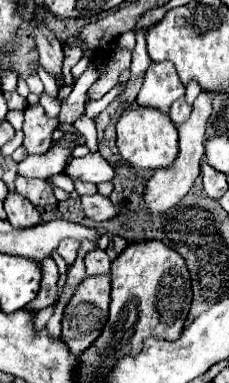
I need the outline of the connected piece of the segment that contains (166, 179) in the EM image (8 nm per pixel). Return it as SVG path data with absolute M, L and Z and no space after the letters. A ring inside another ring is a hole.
M202 92L192 106L192 114L190 114L188 122L178 126L180 154L176 158L176 164L170 166L168 170L156 170L144 188L144 204L146 204L150 216L164 214L164 212L176 208L176 204L188 194L194 180L200 176L200 164L204 160L204 130L206 130L206 122L208 122L210 114L212 114L212 94Z

